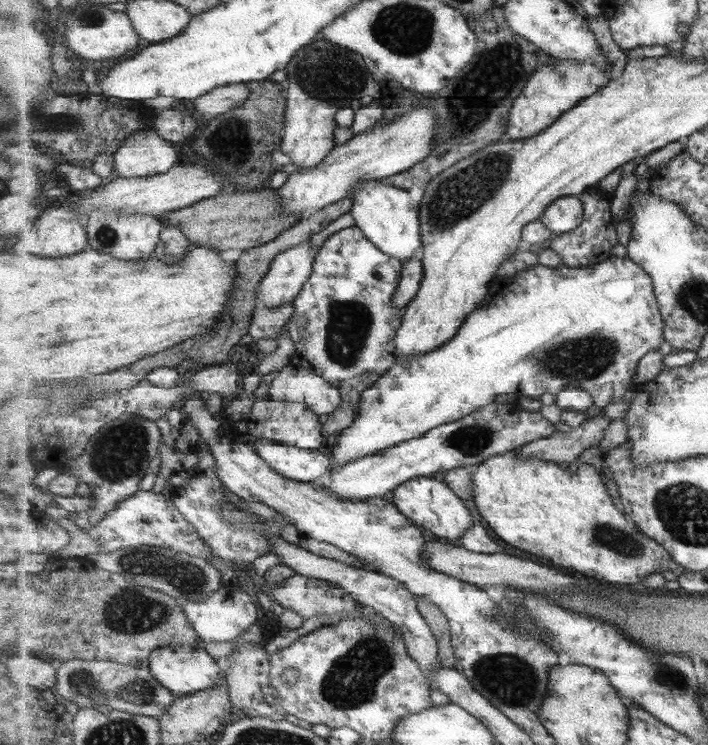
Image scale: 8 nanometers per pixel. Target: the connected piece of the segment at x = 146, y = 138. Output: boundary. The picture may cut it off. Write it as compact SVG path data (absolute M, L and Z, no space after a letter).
M153 129L140 130L129 138L122 140L121 146L114 152L114 165L119 176L123 178L145 178L157 176L169 172L175 164L177 165L177 149L171 141L163 138Z

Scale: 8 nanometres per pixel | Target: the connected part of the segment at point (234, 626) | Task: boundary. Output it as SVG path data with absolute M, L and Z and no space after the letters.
M225 586L201 602L187 600L187 603L183 605L183 610L202 642L207 644L235 641L235 638L239 638L258 621L257 614L259 614L259 608L248 595L239 594L236 589Z

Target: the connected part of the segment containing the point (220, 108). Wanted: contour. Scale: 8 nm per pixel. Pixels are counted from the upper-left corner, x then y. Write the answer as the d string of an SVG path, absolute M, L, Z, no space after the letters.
M239 83L237 86L223 86L223 88L211 90L209 94L193 100L193 104L195 104L194 114L199 122L207 122L207 120L219 116L219 112L221 114L229 112L245 98L249 98L249 88L245 86L245 83Z

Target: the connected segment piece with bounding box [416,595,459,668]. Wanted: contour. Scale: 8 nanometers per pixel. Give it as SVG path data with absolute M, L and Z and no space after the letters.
M417 596L418 609L427 619L435 638L438 640L439 658L448 667L459 668L458 658L452 645L452 628L447 615L427 597Z

